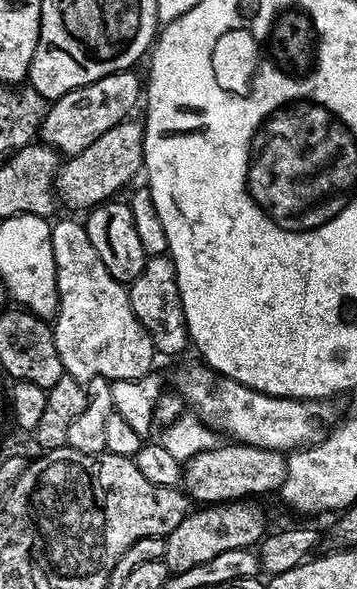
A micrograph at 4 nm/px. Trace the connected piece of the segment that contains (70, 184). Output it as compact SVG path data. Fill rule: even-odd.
M128 117L126 119L123 120L123 122L118 123L117 125L113 125L113 129L109 129L108 131L106 131L105 133L101 133L101 137L97 140L97 141L93 141L93 145L89 145L89 149L81 149L81 153L77 153L76 155L70 156L70 158L68 158L66 160L66 162L64 162L62 164L62 166L60 166L59 172L57 173L57 177L55 178L55 194L57 196L58 202L60 204L63 203L65 206L68 207L69 210L68 212L71 213L77 213L77 212L73 212L73 211L80 211L80 213L86 213L88 211L91 210L92 207L98 207L99 204L101 203L105 203L111 200L114 200L116 198L115 195L118 193L119 190L122 189L123 186L126 185L127 182L130 181L131 178L134 177L135 174L140 172L142 172L144 170L144 165L143 165L143 123L137 121L137 123L134 123L134 118Z

